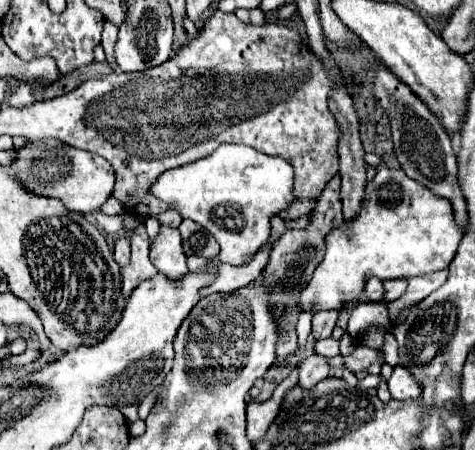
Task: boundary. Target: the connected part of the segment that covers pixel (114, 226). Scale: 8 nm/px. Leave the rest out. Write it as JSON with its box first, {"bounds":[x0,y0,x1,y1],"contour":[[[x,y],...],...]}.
{"bounds":[96,211,123,234],"contour":[[[96,211],[96,220],[98,228],[105,234],[116,234],[123,229],[123,216],[118,214],[115,216],[104,215],[101,211]]]}

